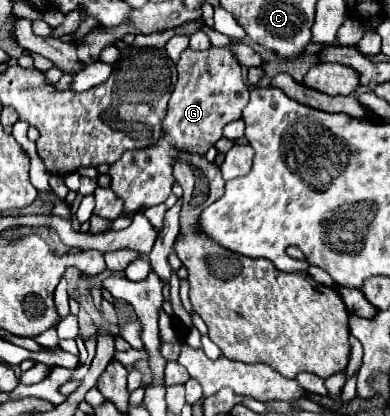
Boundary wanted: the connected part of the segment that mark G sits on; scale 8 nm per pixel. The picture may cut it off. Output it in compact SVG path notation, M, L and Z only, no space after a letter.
M186 48L176 64L178 68L178 82L170 94L168 100L168 112L162 124L162 136L156 144L152 144L150 148L140 148L140 150L128 150L122 154L122 158L118 162L114 162L110 166L110 188L116 192L116 196L124 202L124 212L142 212L144 208L162 204L170 194L172 194L172 186L174 186L174 164L180 156L180 152L190 152L190 154L200 154L204 156L208 152L208 148L212 148L220 138L222 138L222 130L228 122L234 122L238 118L242 118L242 108L248 104L250 100L250 90L242 78L242 66L236 60L234 52L230 48L208 48L208 50L192 50Z

